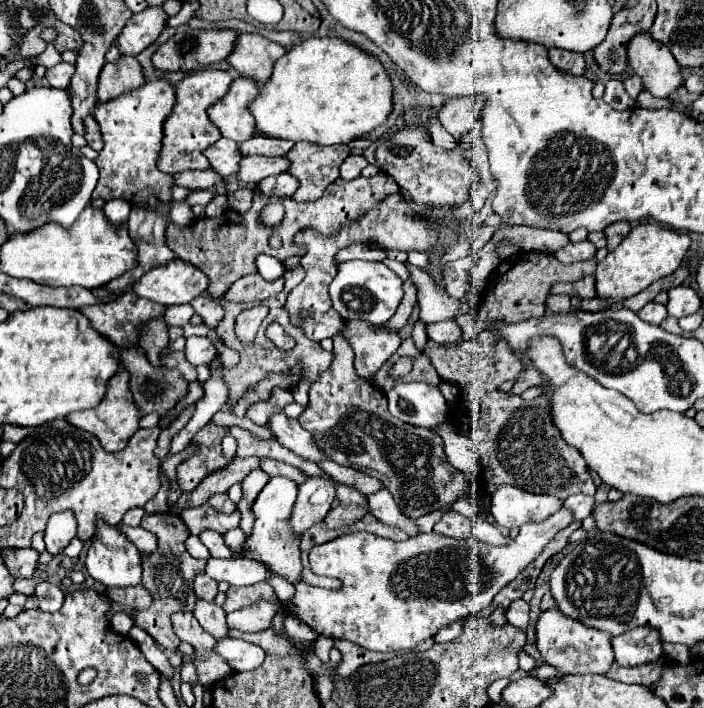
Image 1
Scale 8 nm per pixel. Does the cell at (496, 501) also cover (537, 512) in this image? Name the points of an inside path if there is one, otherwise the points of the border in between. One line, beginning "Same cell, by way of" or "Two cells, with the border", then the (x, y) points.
Same cell, by way of (517, 507)

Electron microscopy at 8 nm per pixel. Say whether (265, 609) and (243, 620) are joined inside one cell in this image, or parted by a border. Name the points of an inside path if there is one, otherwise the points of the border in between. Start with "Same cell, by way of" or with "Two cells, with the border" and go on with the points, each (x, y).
Same cell, by way of (254, 615)

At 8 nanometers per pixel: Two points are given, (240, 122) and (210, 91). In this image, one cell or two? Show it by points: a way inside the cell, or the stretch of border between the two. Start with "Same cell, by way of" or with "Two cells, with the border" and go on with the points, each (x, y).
Two cells, with the border (222, 137), (218, 128), (209, 120), (207, 110), (211, 107), (212, 103), (215, 103), (227, 94), (235, 76)

